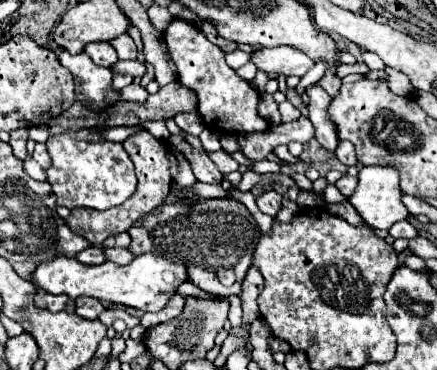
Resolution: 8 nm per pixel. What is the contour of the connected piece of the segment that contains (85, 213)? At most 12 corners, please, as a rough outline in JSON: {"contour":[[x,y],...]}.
{"contour":[[143,130],[123,142],[137,190],[113,210],[65,220],[93,246],[127,232],[173,186],[169,144]]}

